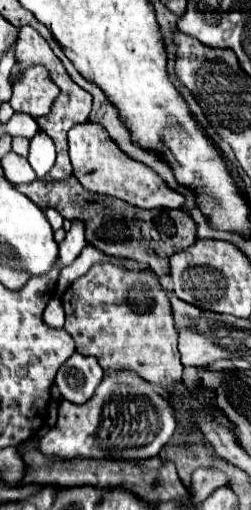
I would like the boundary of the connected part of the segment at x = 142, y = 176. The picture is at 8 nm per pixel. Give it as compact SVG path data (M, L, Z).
M97 123L75 125L69 131L69 157L73 165L73 175L85 189L93 193L117 197L141 209L155 209L155 207L179 209L183 205L183 195L167 189L165 181L157 173L153 173L153 169L129 159Z

